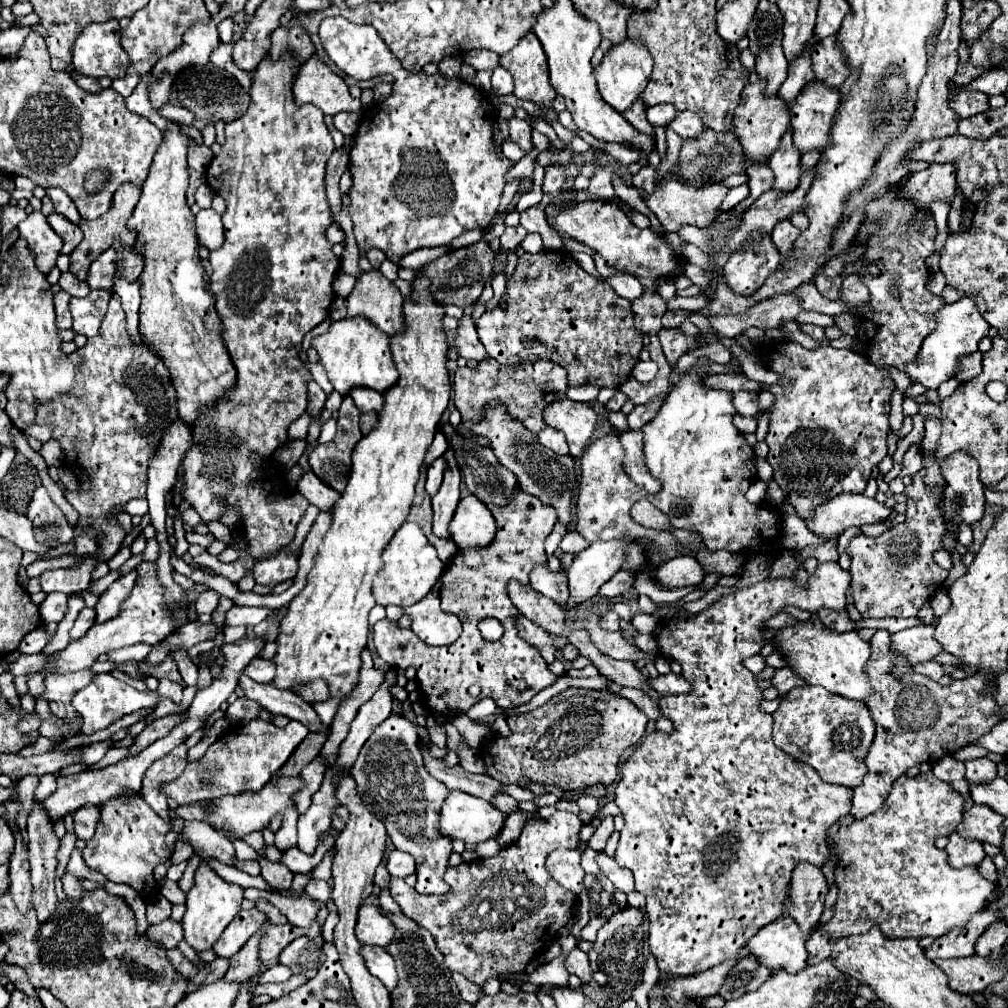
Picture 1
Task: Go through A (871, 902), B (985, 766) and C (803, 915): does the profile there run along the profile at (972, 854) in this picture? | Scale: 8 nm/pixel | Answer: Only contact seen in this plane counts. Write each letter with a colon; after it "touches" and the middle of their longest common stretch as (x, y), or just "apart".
A: touches (957, 867)
B: apart
C: apart

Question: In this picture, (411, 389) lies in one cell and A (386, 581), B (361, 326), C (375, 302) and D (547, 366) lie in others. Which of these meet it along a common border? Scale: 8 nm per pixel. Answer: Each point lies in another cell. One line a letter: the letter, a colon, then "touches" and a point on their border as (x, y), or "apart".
A: touches (383, 561)
B: touches (394, 365)
C: touches (403, 321)
D: touches (451, 382)

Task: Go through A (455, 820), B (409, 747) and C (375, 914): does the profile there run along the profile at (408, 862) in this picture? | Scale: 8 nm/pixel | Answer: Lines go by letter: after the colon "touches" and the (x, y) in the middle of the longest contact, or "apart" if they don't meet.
A: apart
B: touches (412, 857)
C: apart

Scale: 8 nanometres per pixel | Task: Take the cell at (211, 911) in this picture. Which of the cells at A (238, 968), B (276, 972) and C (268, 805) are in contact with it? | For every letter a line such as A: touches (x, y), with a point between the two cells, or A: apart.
A: apart
B: apart
C: apart

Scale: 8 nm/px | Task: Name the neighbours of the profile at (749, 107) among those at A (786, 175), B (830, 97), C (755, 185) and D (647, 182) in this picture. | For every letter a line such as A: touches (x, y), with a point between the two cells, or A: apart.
A: touches (777, 147)
B: touches (789, 119)
C: touches (755, 165)
D: apart

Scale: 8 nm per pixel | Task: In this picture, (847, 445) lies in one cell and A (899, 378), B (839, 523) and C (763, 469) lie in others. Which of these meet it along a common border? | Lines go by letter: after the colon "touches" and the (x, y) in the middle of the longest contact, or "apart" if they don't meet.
A: touches (890, 377)
B: touches (832, 497)
C: touches (771, 466)

